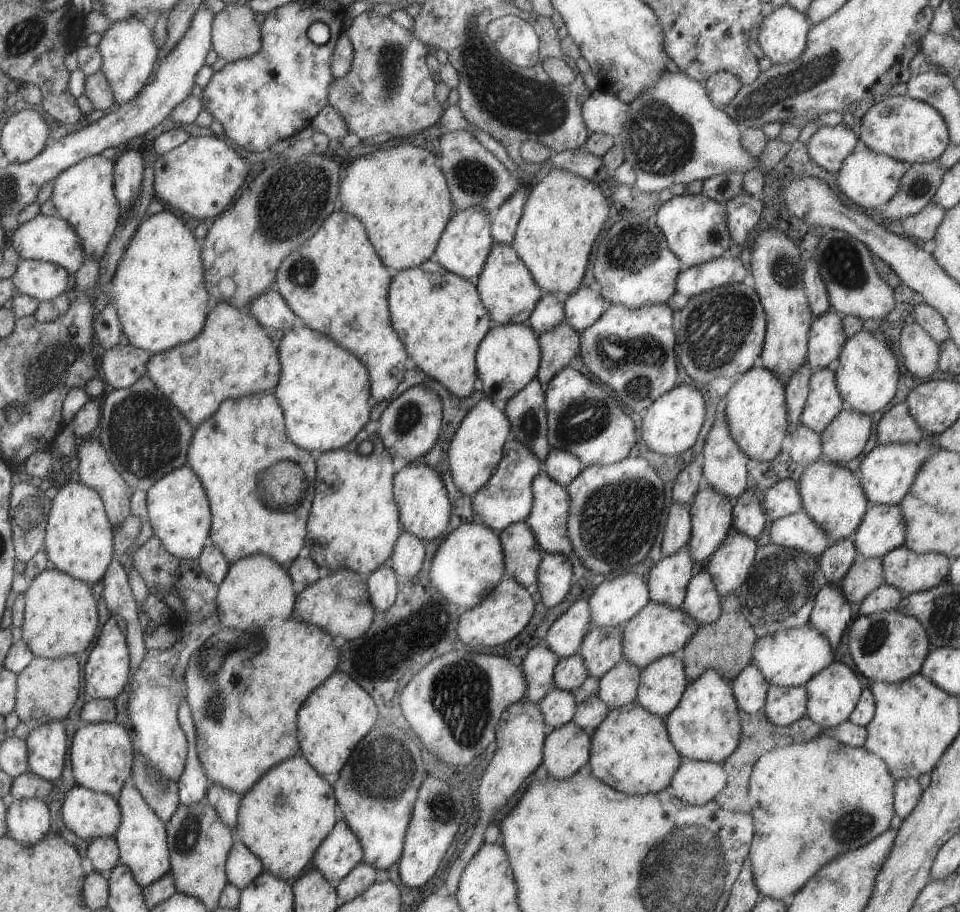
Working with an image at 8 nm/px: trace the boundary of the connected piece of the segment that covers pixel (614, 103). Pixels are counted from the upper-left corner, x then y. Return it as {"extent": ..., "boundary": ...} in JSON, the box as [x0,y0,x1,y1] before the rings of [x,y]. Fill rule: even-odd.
{"extent":[581,88,628,138],"boundary":[[[598,88],[590,92],[590,95],[581,103],[581,118],[589,133],[603,133],[616,138],[621,130],[622,124],[627,118],[628,104],[621,102],[612,94]]]}

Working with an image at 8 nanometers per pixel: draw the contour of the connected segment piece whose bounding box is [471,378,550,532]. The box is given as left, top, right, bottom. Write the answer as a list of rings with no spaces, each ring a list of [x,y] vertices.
[[[532,378],[521,387],[521,390],[506,400],[503,411],[515,439],[507,442],[505,450],[510,450],[511,454],[501,457],[489,480],[471,496],[475,514],[496,532],[514,522],[524,521],[529,516],[533,502],[533,478],[542,470],[542,461],[550,449],[546,437],[548,426],[544,389],[545,387],[536,378]]]

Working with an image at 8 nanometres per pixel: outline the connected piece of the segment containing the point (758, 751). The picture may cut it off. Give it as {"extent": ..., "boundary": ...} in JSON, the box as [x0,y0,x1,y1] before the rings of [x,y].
{"extent":[721,711,792,813],"boundary":[[[739,711],[740,735],[737,746],[731,754],[721,763],[726,774],[725,792],[721,792],[721,796],[725,796],[725,800],[737,800],[737,802],[723,802],[723,810],[733,810],[736,813],[747,813],[750,806],[747,802],[748,796],[748,778],[755,761],[768,750],[775,747],[788,746],[792,742],[789,736],[790,725],[777,726],[773,724],[766,714],[761,711],[754,713],[746,713]]]}

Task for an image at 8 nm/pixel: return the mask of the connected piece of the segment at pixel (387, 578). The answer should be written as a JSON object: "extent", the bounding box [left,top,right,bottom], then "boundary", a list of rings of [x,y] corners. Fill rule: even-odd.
{"extent":[363,562,399,610],"boundary":[[[388,562],[367,575],[367,580],[363,584],[374,608],[387,610],[393,604],[399,581],[399,577]]]}

